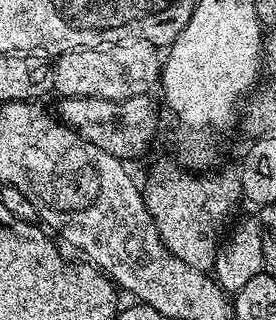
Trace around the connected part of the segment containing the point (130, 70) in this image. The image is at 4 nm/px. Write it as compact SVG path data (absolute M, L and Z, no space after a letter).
M120 40L118 44L100 44L97 48L80 48L56 57L53 64L53 86L62 97L82 96L83 98L107 98L126 100L146 95L149 87L158 83L163 63L162 53L146 40Z

